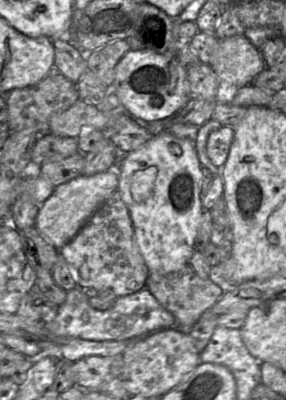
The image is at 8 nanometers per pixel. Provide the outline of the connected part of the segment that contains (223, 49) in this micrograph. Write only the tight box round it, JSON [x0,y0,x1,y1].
[210,35,266,88]

